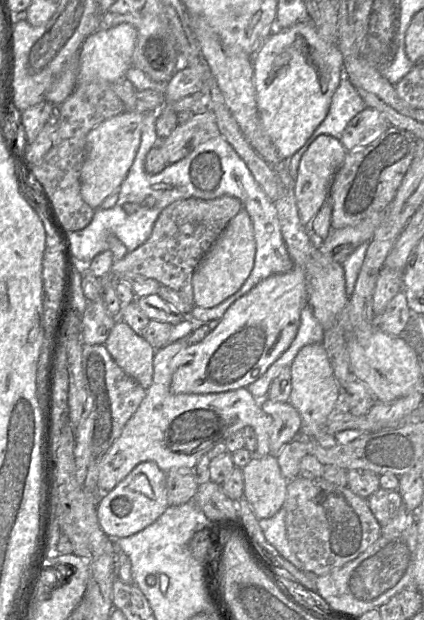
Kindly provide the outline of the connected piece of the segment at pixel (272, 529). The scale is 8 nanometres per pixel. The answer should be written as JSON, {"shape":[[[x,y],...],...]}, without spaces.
{"shape":[[[282,507],[273,517],[260,519],[259,525],[266,540],[276,548],[280,555],[297,569],[304,571],[304,564],[298,559],[287,539],[285,517],[286,510]]]}

